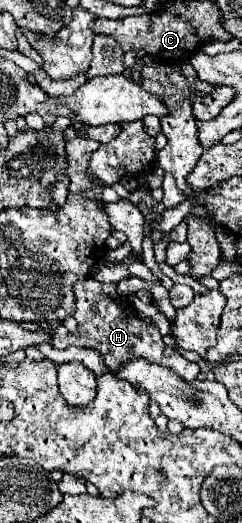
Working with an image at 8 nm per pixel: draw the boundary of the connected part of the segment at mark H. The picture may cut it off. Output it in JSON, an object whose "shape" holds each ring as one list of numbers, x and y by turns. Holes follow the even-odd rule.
{"shape":[[86,277,84,281,76,283,74,295,76,295,76,313,74,313,74,317,78,321,80,335,74,335,74,337,70,335,70,337,66,337,64,343,62,341,56,343,56,339,54,339,54,345,58,349,66,349,70,345,98,349,98,353,102,353,102,359,106,361,106,367,110,371,118,369,118,365,124,365,126,361,142,357,150,363,174,369,186,381,196,379,196,375,200,373,198,363,188,363,174,347,168,347,164,343,160,331,154,325,146,325,134,315,134,309,130,309,132,303,128,299,122,299,116,293,116,283,102,285,100,281,96,281,92,277],[116,303,122,303,122,307,116,307]]}

